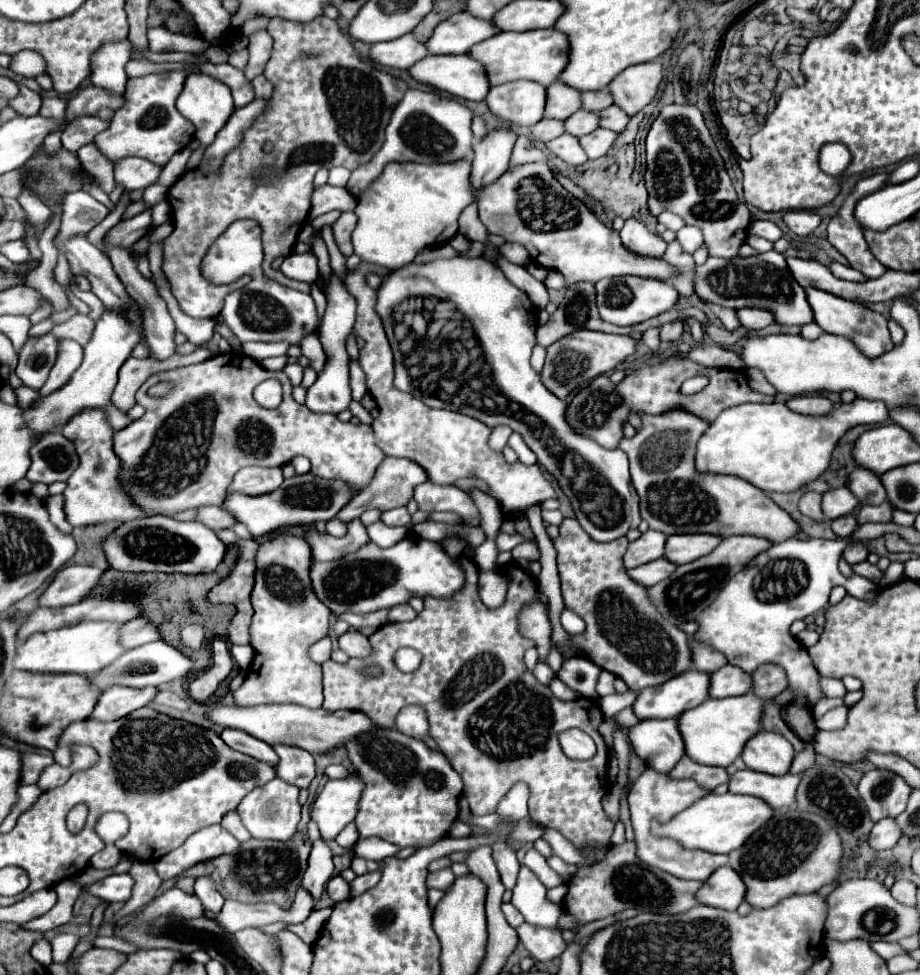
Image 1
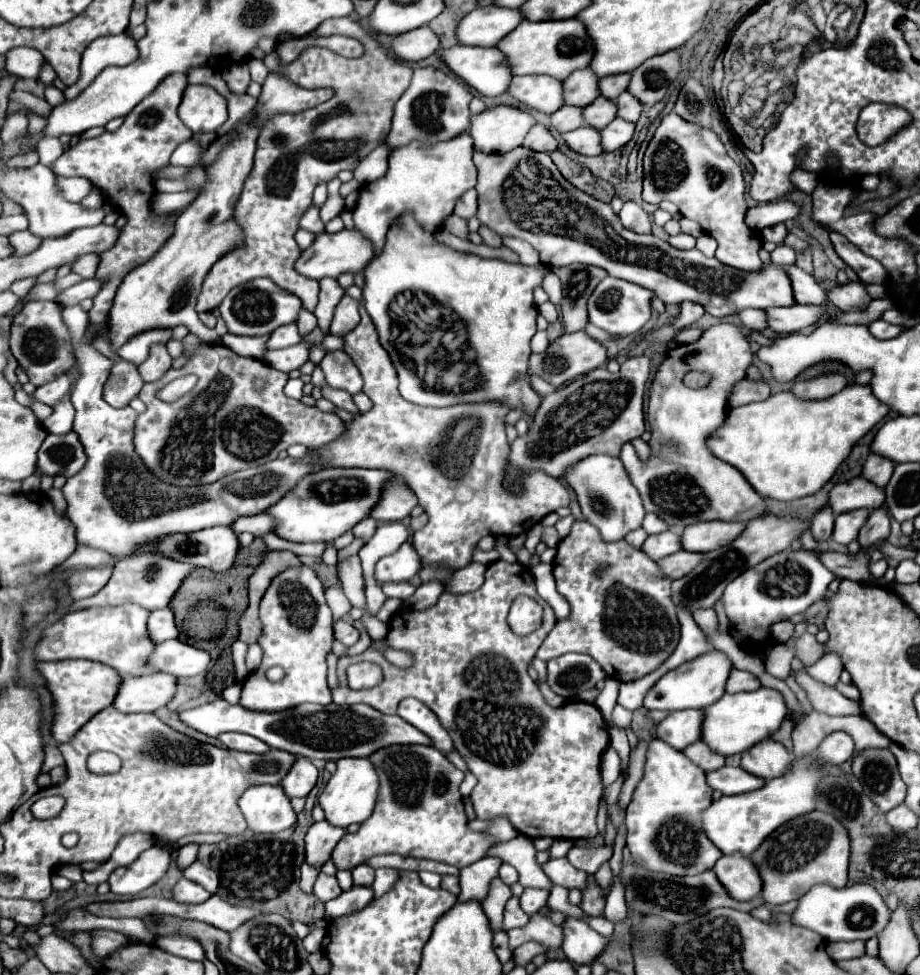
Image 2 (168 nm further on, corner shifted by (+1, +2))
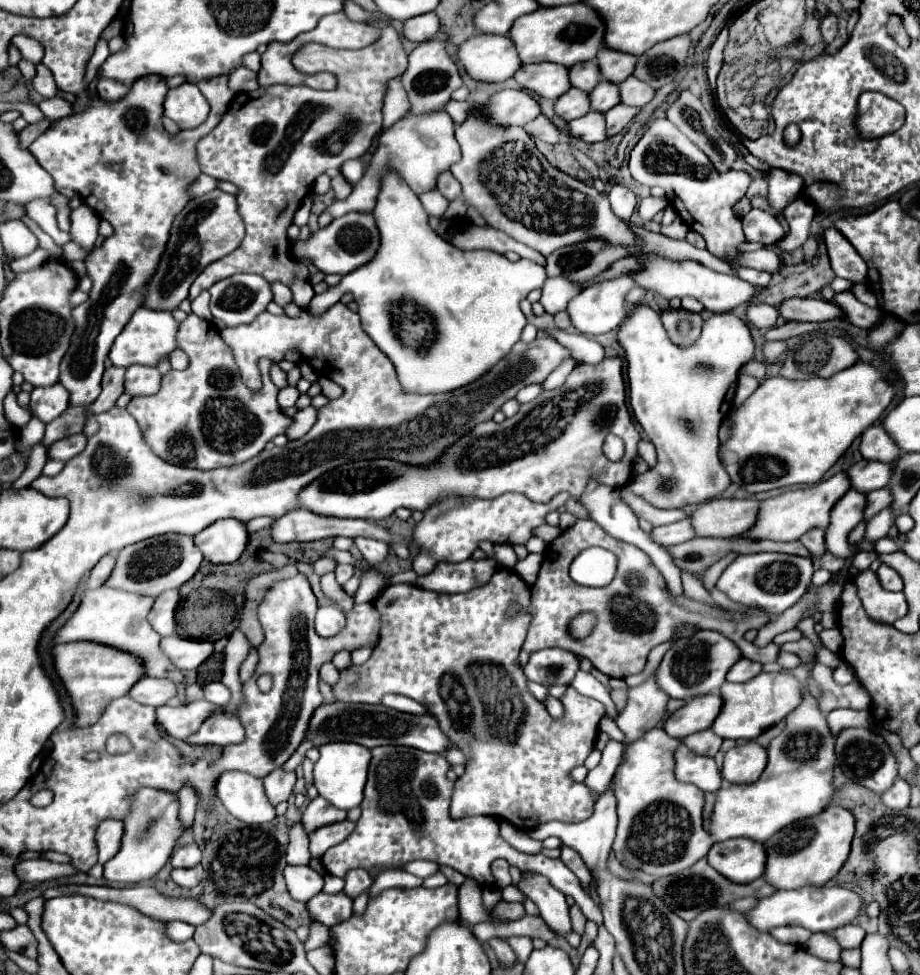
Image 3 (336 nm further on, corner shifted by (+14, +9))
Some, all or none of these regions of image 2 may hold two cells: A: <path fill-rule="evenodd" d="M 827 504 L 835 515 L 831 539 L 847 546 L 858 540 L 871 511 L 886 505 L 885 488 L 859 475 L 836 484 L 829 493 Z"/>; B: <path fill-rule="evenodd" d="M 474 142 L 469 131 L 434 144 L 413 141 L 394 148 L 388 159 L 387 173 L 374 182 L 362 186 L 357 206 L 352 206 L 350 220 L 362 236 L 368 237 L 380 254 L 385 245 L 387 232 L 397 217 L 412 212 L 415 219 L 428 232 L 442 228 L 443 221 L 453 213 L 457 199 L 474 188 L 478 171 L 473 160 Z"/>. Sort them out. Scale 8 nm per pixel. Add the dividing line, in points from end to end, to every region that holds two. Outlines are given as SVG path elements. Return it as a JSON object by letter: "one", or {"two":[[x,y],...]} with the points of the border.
{"A":{"two":[[872,510],[866,507],[859,507],[835,515]]},"B":"one"}

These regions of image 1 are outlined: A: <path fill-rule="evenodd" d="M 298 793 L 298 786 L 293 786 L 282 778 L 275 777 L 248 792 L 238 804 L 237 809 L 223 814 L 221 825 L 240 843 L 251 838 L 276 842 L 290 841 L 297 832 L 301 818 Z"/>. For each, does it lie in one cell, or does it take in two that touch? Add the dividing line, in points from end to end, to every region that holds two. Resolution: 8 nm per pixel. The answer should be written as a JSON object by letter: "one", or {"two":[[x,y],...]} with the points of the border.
{"A":{"two":[[237,809],[239,819],[251,837]]}}

